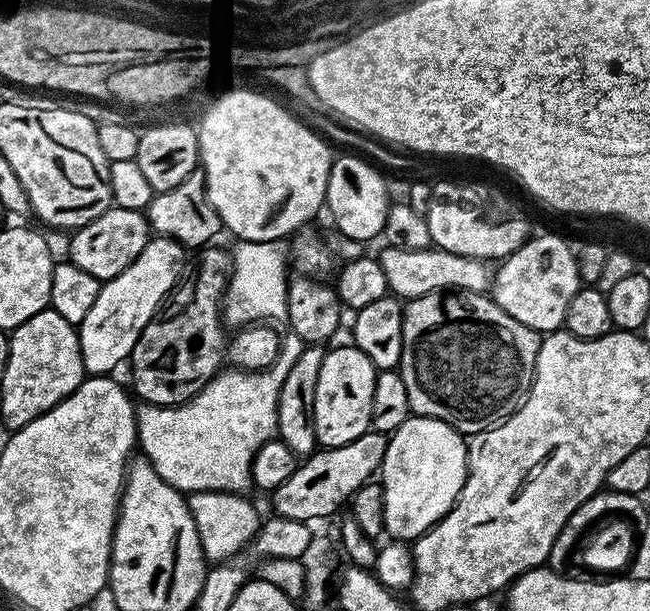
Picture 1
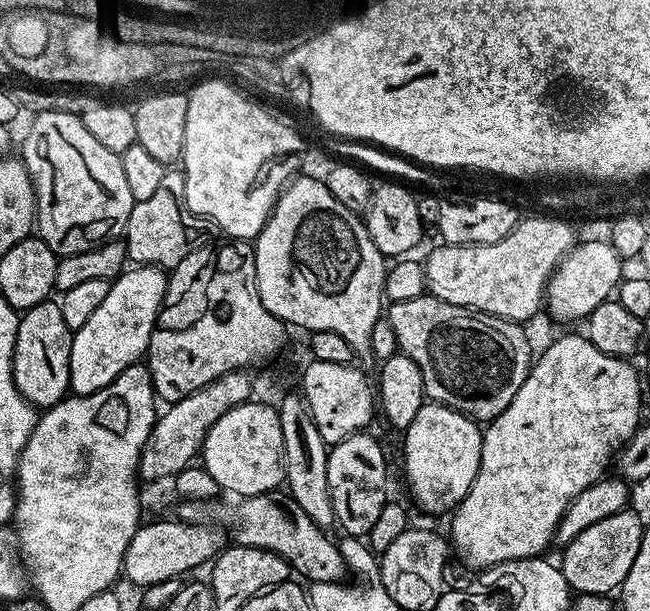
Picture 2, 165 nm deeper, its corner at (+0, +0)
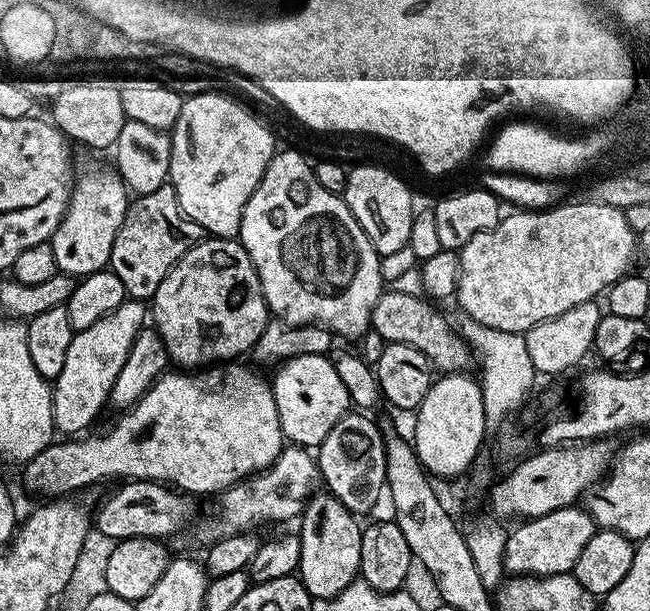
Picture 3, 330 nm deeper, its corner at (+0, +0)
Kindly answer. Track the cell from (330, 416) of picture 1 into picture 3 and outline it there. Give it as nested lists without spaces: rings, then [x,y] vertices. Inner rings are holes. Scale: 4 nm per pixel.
[[[295,356],[285,360],[275,369],[276,377],[271,377],[274,402],[278,406],[278,422],[282,422],[285,441],[309,450],[316,450],[330,434],[330,430],[339,420],[350,412],[350,401],[346,394],[346,386],[342,386],[342,378],[338,378],[338,370],[334,370],[331,359],[323,356]]]

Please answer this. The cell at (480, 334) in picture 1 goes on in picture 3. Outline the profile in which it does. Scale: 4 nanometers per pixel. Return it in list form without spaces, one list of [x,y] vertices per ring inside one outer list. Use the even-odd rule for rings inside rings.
[[[385,290],[380,293],[374,306],[371,331],[378,333],[385,342],[409,344],[414,346],[414,350],[422,350],[433,369],[441,373],[464,372],[472,358],[474,360],[474,352],[469,342],[454,327],[453,322],[451,324],[436,308],[439,307],[421,295],[411,296],[395,290]]]

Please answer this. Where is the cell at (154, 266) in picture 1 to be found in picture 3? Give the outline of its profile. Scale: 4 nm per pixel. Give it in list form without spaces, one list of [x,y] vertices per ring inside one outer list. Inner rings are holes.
[[[125,298],[106,318],[100,318],[94,322],[87,330],[72,333],[70,350],[66,350],[66,362],[62,366],[62,374],[52,384],[52,405],[54,406],[54,422],[56,431],[60,434],[84,434],[96,420],[96,415],[104,408],[104,403],[109,403],[112,387],[122,371],[122,366],[126,366],[126,358],[138,338],[138,334],[146,326],[146,308],[141,301]]]

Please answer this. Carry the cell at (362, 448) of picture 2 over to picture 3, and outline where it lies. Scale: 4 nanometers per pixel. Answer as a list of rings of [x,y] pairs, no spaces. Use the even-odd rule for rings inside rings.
[[[349,412],[330,430],[316,450],[321,479],[340,502],[355,516],[370,511],[383,497],[386,482],[385,435],[377,424],[362,412]]]

